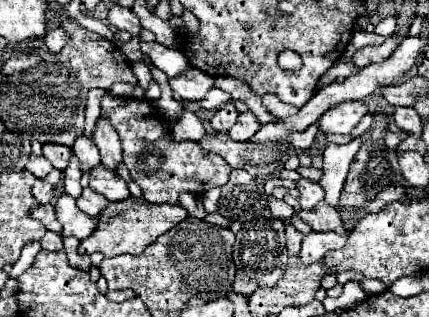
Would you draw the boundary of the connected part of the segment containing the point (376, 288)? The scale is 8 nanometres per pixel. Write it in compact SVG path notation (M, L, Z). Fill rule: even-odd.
M364 279L362 281L357 282L359 282L361 286L363 286L363 289L368 294L377 295L387 290L387 287L379 280Z

